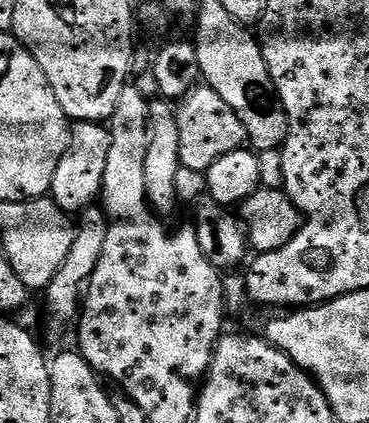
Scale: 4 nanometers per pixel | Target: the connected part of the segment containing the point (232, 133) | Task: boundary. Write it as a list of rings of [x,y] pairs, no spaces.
[[[206,83],[192,89],[178,102],[175,118],[177,119],[177,136],[181,143],[181,166],[189,171],[206,174],[207,169],[213,167],[217,159],[221,159],[221,155],[229,155],[229,151],[237,151],[248,144],[245,127],[241,119],[237,119],[233,107],[229,107],[229,103],[225,103],[225,99],[221,99],[221,95],[217,95],[217,91],[213,91]]]

